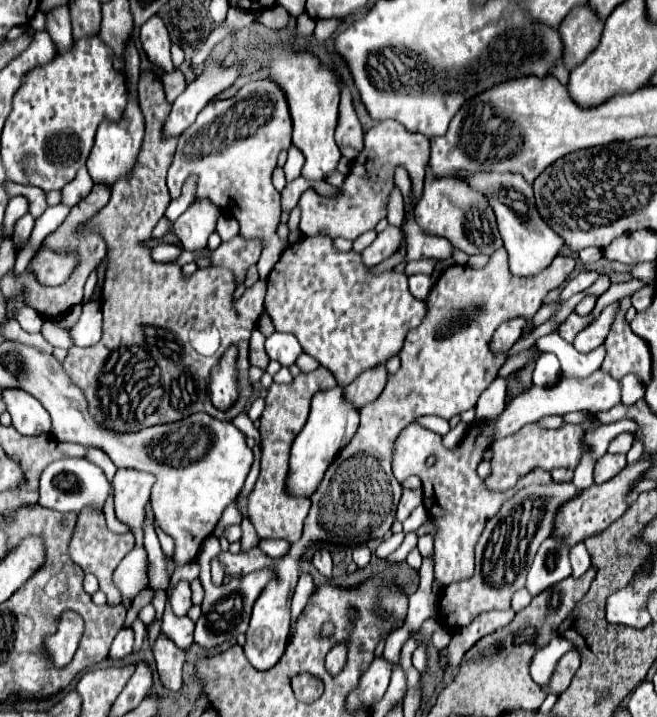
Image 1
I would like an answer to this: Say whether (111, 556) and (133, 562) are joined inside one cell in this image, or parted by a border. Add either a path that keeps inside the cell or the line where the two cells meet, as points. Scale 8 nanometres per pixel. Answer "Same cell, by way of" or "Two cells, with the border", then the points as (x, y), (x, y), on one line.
Two cells, with the border (122, 603), (122, 594), (114, 585), (113, 574), (116, 567), (123, 561), (123, 558), (136, 545)

